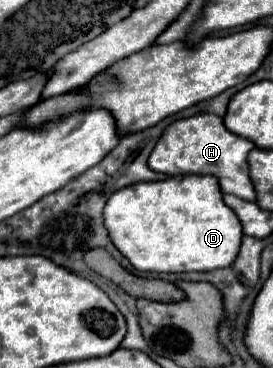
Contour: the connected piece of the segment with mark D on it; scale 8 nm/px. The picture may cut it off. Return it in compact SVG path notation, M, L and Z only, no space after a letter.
M175 176L117 190L105 206L105 226L117 250L141 272L211 272L237 260L243 228L223 202L213 176Z

